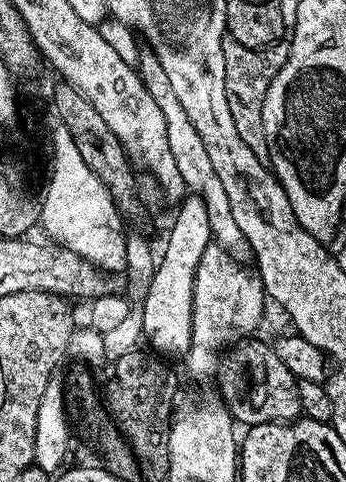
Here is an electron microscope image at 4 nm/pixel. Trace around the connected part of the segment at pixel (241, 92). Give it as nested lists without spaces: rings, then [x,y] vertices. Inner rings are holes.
[[[230,37],[224,38],[223,41],[223,52],[225,53],[225,85],[227,86],[229,109],[233,113],[233,125],[237,125],[237,133],[241,133],[241,141],[245,141],[245,145],[249,145],[249,149],[253,149],[253,153],[258,159],[267,159],[265,129],[261,121],[261,109],[265,101],[265,93],[269,89],[273,77],[277,77],[277,73],[281,73],[281,65],[285,65],[285,61],[289,57],[290,48],[291,44],[287,41],[272,43],[270,47],[264,47],[259,50],[241,45],[237,40]]]

